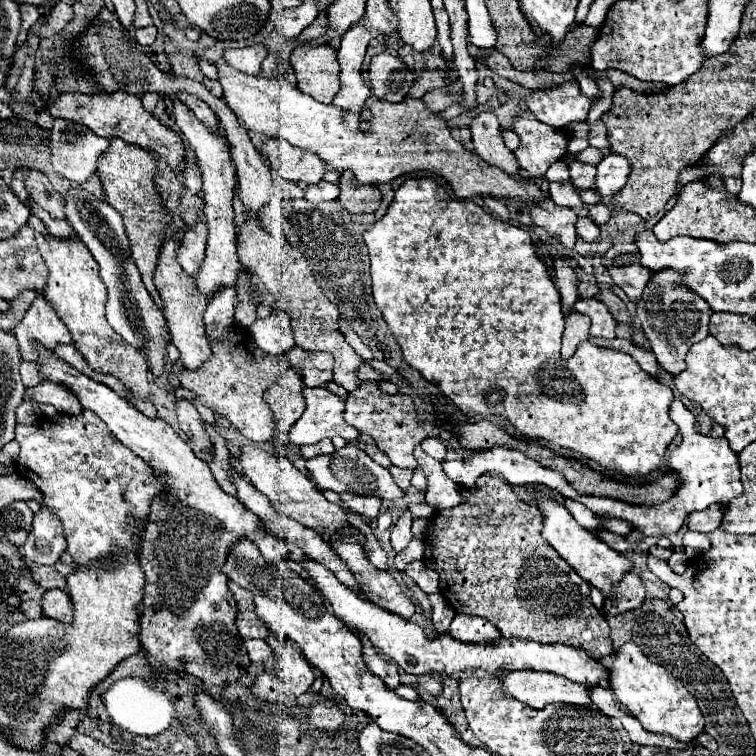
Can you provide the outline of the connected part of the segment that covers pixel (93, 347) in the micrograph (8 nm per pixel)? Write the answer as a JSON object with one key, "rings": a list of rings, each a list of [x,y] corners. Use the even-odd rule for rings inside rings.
{"rings":[[[39,233],[35,237],[37,237],[37,247],[49,267],[49,277],[47,277],[47,287],[43,289],[43,297],[47,299],[47,303],[53,305],[59,319],[67,325],[77,351],[83,355],[83,359],[95,373],[117,377],[127,387],[131,397],[151,399],[147,381],[149,375],[147,359],[139,353],[139,349],[121,339],[105,319],[107,287],[101,283],[99,265],[95,263],[93,255],[81,241],[59,241],[55,237],[43,237]]]}

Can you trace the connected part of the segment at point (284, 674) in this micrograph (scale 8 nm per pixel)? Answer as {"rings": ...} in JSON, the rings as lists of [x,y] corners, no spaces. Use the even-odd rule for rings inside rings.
{"rings":[[[281,639],[279,647],[275,649],[275,659],[279,663],[279,675],[283,681],[283,689],[289,697],[301,695],[307,691],[315,679],[311,663],[301,655],[301,649],[289,641]]]}

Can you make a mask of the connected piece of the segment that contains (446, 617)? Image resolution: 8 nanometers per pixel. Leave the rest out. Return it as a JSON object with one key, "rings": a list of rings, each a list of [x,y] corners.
{"rings":[[[431,593],[429,595],[429,601],[431,601],[431,607],[433,607],[433,613],[431,613],[431,619],[433,619],[433,627],[437,633],[445,633],[449,635],[449,625],[451,625],[451,619],[455,615],[453,607],[443,599],[441,593]]]}

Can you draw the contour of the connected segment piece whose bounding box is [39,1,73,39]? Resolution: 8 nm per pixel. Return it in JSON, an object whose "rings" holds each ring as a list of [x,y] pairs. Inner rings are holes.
{"rings":[[[59,1],[59,3],[51,9],[51,13],[47,15],[45,23],[41,25],[41,29],[39,29],[39,37],[45,39],[45,37],[51,37],[51,35],[63,31],[71,17],[73,17],[73,9],[71,9],[71,5],[65,3],[65,1]]]}

